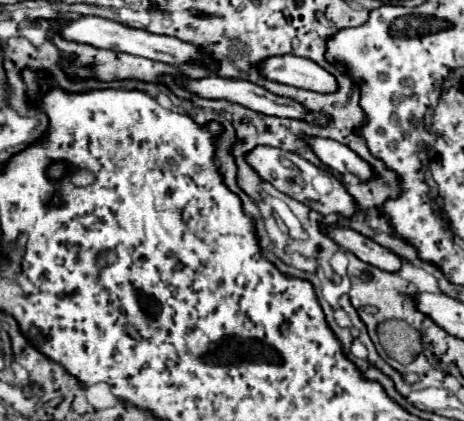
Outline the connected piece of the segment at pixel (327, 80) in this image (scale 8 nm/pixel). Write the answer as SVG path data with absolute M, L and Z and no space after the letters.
M296 55L270 57L260 65L260 71L272 81L308 89L314 93L332 93L338 87L336 77L332 73L322 69L318 63Z

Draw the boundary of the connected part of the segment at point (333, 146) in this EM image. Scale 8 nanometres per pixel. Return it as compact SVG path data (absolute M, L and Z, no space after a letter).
M308 139L312 151L320 157L324 165L328 165L332 171L338 171L342 175L354 173L360 181L372 179L372 167L364 159L360 159L350 147L332 141L332 139Z

